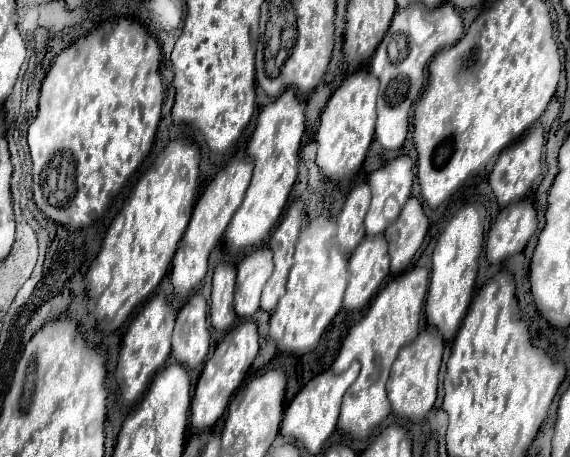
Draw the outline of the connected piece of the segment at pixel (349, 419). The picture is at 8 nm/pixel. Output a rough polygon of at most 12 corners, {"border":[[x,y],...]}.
{"border":[[428,268],[388,282],[332,364],[362,370],[338,428],[356,440],[390,414],[386,380],[420,330]]}

